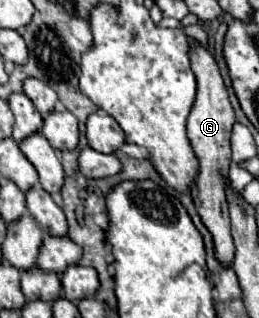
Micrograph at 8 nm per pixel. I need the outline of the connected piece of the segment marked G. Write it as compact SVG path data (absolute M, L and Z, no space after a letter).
M187 38L189 40L189 60L191 60L191 70L197 78L197 98L195 104L191 108L189 120L187 120L187 136L191 142L191 148L199 160L199 172L197 172L197 212L201 216L201 220L205 222L205 226L209 228L209 232L213 234L215 240L215 254L221 260L223 266L229 266L233 260L233 238L231 238L231 220L229 220L229 206L227 206L227 198L225 198L225 176L229 170L229 162L231 162L231 146L229 146L229 138L231 138L231 130L235 124L235 114L231 108L231 102L227 98L227 90L225 84L221 80L219 68L215 58L211 56L211 52L207 48L201 46L199 40L195 38Z

